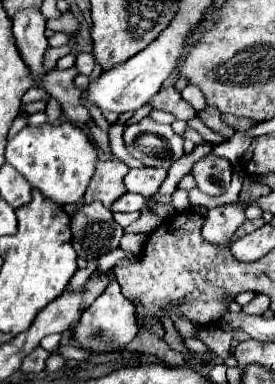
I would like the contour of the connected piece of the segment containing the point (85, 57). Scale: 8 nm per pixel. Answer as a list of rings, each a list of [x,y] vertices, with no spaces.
[[[79,53],[75,67],[77,67],[83,75],[91,75],[91,71],[93,71],[93,67],[95,67],[93,55],[91,55],[91,53]]]

